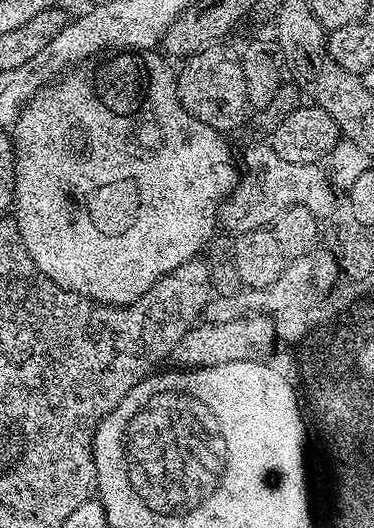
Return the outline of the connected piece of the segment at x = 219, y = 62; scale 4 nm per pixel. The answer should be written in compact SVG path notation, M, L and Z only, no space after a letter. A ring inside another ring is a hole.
M219 42L185 57L183 64L186 65L179 67L176 75L178 97L184 110L188 110L192 118L204 122L204 126L212 126L212 130L223 134L231 134L249 118L252 105L248 98L248 86L244 82L241 55L226 46Z

